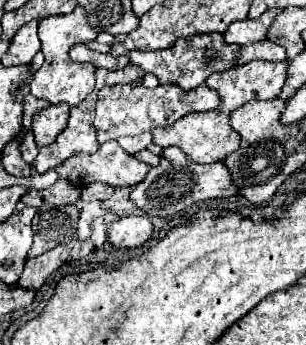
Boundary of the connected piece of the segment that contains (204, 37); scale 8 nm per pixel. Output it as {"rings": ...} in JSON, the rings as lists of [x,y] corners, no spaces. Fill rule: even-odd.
{"rings":[[[195,34],[189,38],[179,38],[171,48],[157,50],[157,52],[129,52],[129,58],[133,64],[141,66],[145,72],[151,72],[159,78],[161,84],[177,84],[185,90],[191,90],[199,84],[203,84],[211,74],[231,70],[239,58],[239,44],[227,44],[223,40],[223,34]]]}

